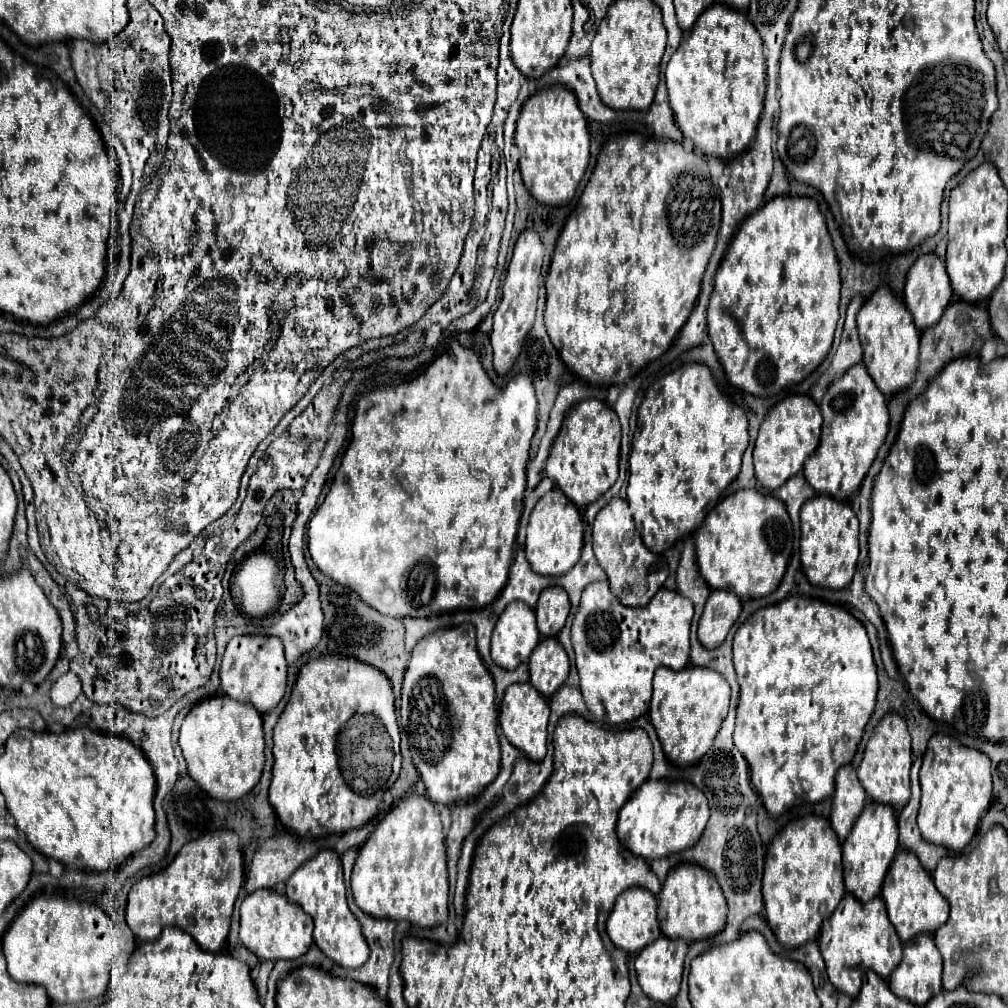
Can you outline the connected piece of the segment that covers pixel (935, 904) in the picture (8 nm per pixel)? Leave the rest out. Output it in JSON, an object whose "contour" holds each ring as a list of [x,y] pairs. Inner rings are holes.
{"contour":[[[908,850],[896,852],[896,858],[882,884],[882,898],[886,902],[888,918],[894,924],[902,942],[908,942],[920,932],[934,932],[948,920],[948,900],[944,900],[944,896],[936,890],[930,872],[922,868],[916,854]]]}

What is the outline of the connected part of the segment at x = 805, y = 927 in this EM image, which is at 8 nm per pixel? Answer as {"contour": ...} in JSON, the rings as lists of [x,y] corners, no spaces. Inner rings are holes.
{"contour":[[[802,816],[792,822],[788,822],[770,842],[766,850],[766,864],[764,864],[764,878],[762,878],[762,896],[764,896],[764,910],[766,920],[778,940],[786,948],[798,948],[804,942],[816,940],[820,932],[820,924],[824,918],[828,918],[836,904],[846,894],[844,880],[842,880],[842,856],[840,856],[840,840],[836,832],[832,832],[832,826],[822,816]]]}

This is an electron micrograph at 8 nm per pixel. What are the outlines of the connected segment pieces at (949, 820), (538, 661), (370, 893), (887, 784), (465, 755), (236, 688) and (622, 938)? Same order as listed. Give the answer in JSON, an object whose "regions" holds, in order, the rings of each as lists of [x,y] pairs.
{"regions":[[[[936,734],[928,742],[924,762],[920,768],[922,804],[918,812],[918,828],[928,842],[950,850],[962,850],[972,836],[980,816],[992,804],[992,776],[990,760],[976,748],[966,748],[946,734]]],[[[542,638],[530,656],[530,684],[544,696],[552,696],[568,678],[568,654],[556,638]]],[[[410,794],[376,824],[376,830],[360,846],[352,870],[352,894],[356,904],[376,918],[406,920],[414,926],[434,928],[448,916],[446,846],[440,814],[434,804]]],[[[888,712],[874,728],[868,740],[862,764],[858,768],[858,778],[866,794],[874,802],[890,804],[896,812],[900,812],[910,798],[910,766],[912,766],[912,748],[910,748],[910,734],[906,722],[900,714]]],[[[472,624],[440,628],[418,640],[404,676],[400,716],[402,728],[408,734],[414,766],[418,768],[432,802],[436,804],[464,802],[470,796],[478,796],[498,776],[500,744],[498,744],[496,690],[494,680],[476,650],[476,632]]],[[[242,634],[234,636],[220,662],[220,680],[224,694],[238,702],[252,702],[260,714],[272,710],[286,692],[286,660],[284,644],[274,636]]],[[[646,888],[622,892],[608,918],[608,936],[624,952],[640,952],[662,936],[656,920],[656,898]]]]}

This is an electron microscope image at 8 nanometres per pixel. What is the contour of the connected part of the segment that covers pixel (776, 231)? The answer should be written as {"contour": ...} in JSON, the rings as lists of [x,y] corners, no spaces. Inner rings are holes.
{"contour":[[[776,196],[770,202],[766,202],[760,210],[756,210],[752,216],[748,216],[748,220],[744,220],[736,238],[732,240],[724,260],[720,262],[720,268],[716,270],[714,292],[712,292],[710,304],[708,304],[708,334],[710,334],[710,340],[714,344],[718,358],[726,370],[728,380],[734,386],[738,386],[754,396],[774,396],[782,388],[802,382],[810,372],[814,372],[820,366],[820,362],[826,358],[826,354],[832,346],[834,330],[836,330],[836,322],[838,322],[838,302],[840,302],[840,264],[838,264],[836,252],[834,252],[832,238],[828,234],[824,216],[820,214],[818,202],[814,198],[806,198],[806,196]]]}

